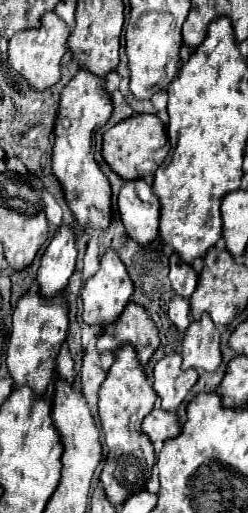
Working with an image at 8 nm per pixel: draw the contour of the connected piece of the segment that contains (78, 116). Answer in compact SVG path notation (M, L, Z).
M79 69L79 73L65 85L59 99L59 115L55 123L53 147L53 175L59 179L65 201L73 211L77 223L83 223L87 233L91 229L105 231L111 225L111 187L109 179L99 169L93 157L93 135L101 129L113 113L111 95L105 89L105 79Z

